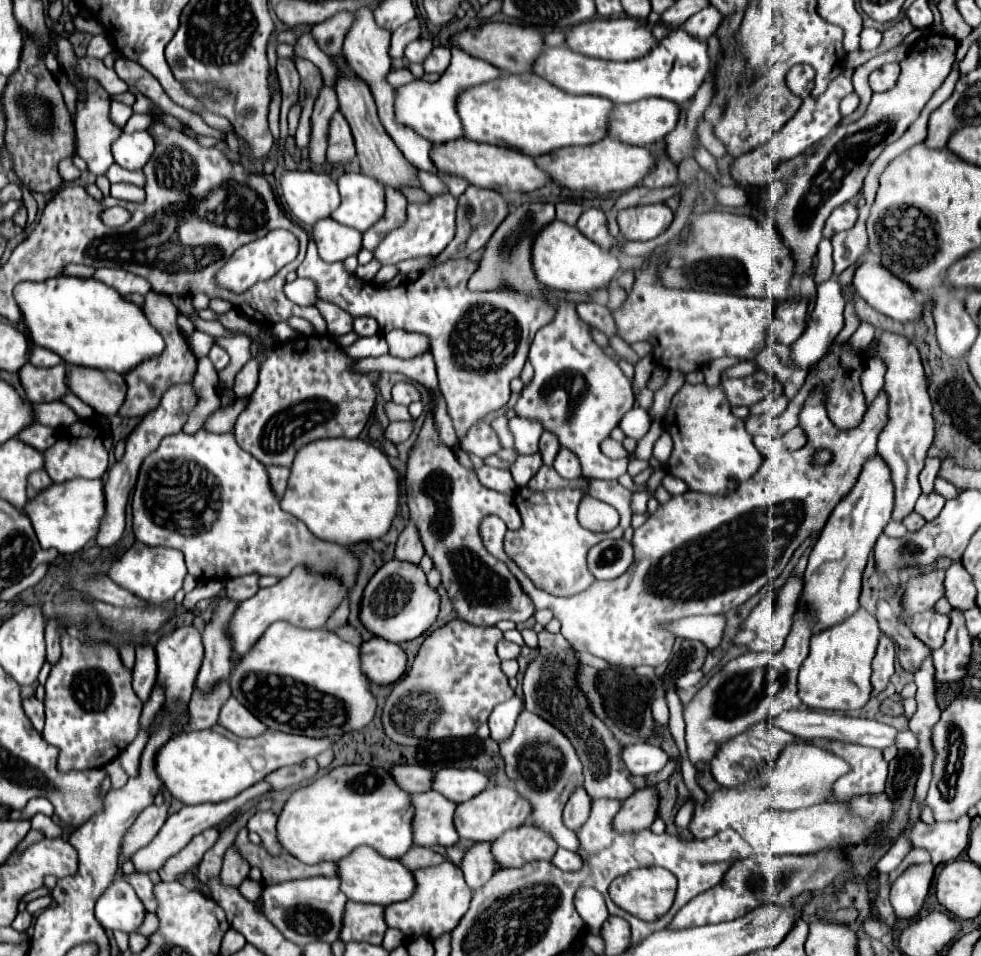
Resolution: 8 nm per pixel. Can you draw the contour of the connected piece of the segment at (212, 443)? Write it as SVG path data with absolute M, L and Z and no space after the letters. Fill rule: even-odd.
M201 430L195 434L179 432L163 438L159 448L143 460L139 470L133 492L133 532L135 538L147 546L169 546L181 550L185 554L189 574L197 580L209 576L237 578L251 572L259 572L261 576L285 578L297 564L305 564L313 572L339 576L351 588L359 570L359 560L345 546L319 540L301 520L281 510L279 500L269 488L269 476L265 466L237 446L233 432L213 434ZM207 510L213 510L215 518L205 532Z

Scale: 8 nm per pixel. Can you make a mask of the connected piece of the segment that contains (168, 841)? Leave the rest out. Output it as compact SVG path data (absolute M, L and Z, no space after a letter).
M257 782L253 784L251 788L247 788L245 792L241 792L239 796L235 798L229 798L225 802L217 802L217 804L197 804L197 806L183 806L179 812L171 814L167 818L167 822L163 824L163 828L159 830L159 834L145 846L141 848L139 852L135 852L135 856L131 858L133 866L135 866L135 872L141 872L141 874L149 874L153 870L159 870L171 856L175 856L179 850L183 850L189 840L197 834L201 834L203 830L207 828L213 828L213 826L219 826L223 820L231 818L247 800L251 800L253 796L261 796L261 794L267 794L269 792L269 784L267 782Z

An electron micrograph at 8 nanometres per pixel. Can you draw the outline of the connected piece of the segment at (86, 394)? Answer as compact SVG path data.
M69 366L67 382L77 398L103 416L115 416L127 394L123 374L111 370Z

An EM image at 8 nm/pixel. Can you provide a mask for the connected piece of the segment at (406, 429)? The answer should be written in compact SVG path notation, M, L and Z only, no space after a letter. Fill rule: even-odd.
M391 422L389 428L385 430L385 436L393 442L393 444L399 444L399 442L405 442L413 432L413 422Z

